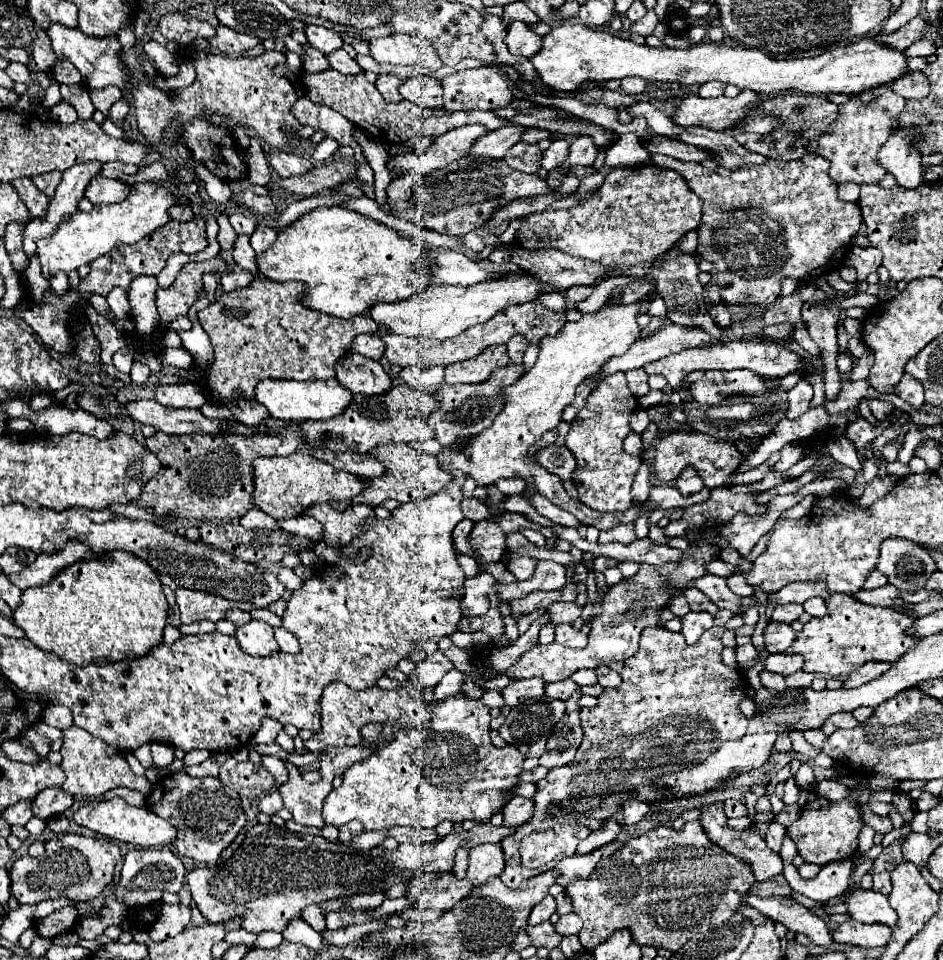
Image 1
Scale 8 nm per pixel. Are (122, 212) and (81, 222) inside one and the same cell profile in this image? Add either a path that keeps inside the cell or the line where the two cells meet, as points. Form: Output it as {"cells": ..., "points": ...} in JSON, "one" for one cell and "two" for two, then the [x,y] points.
{"cells":"one","points":[[102,218]]}

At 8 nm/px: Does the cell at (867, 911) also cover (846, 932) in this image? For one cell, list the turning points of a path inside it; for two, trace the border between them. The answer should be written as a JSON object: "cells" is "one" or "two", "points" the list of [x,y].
{"cells":"two","points":[[851,918],[856,919],[861,923],[880,923],[884,926],[892,928]]}

